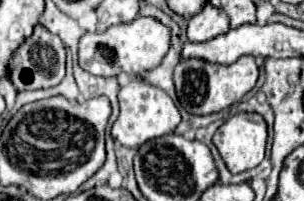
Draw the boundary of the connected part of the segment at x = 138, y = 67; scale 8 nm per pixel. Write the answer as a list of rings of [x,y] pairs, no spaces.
[[[137,16],[133,22],[111,26],[105,32],[87,32],[79,42],[79,64],[83,70],[87,70],[93,76],[119,76],[121,72],[125,72],[129,76],[141,78],[145,72],[157,68],[163,62],[169,46],[171,46],[171,28],[169,26],[161,24],[161,20],[157,20],[153,16]]]

